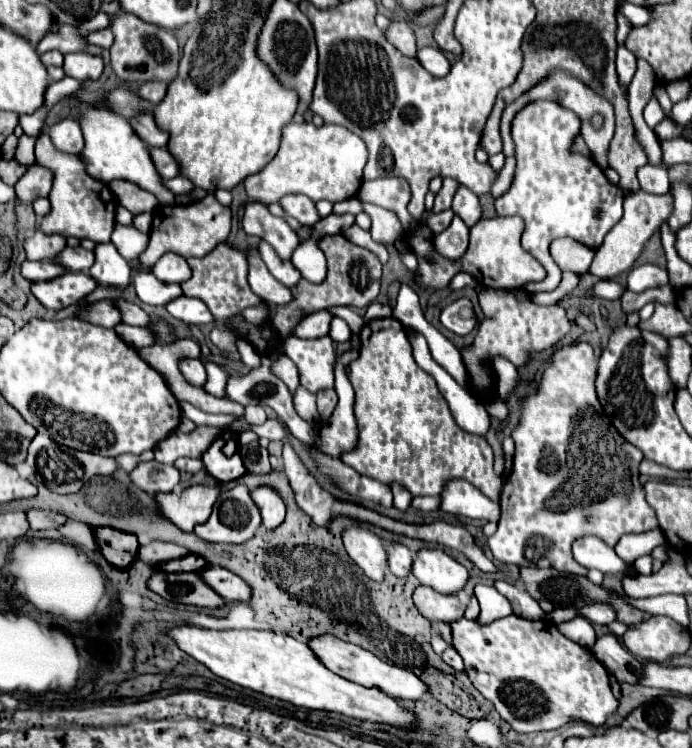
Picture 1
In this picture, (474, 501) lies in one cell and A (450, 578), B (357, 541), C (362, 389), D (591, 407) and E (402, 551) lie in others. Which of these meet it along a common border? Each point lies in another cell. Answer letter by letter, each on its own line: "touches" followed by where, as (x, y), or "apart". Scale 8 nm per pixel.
A: apart
B: apart
C: touches (473, 486)
D: touches (500, 511)
E: apart

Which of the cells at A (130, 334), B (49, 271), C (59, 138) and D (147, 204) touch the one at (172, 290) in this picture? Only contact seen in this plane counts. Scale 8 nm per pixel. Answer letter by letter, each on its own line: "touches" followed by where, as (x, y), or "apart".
A: apart
B: apart
C: apart
D: apart

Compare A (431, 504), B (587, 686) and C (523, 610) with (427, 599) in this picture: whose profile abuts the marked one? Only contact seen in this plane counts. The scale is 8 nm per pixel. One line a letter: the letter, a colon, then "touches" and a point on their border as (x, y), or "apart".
A: apart
B: touches (456, 620)
C: apart

